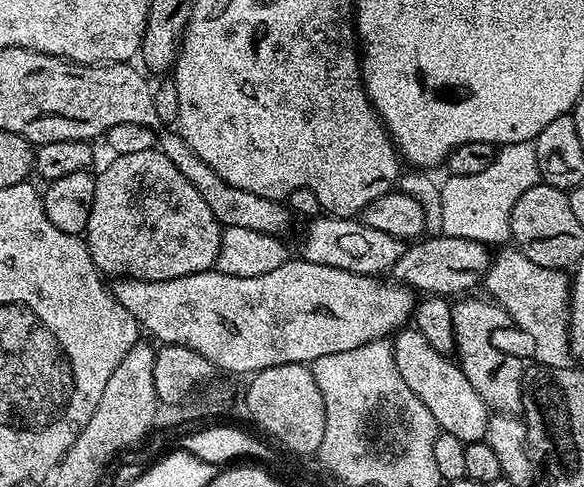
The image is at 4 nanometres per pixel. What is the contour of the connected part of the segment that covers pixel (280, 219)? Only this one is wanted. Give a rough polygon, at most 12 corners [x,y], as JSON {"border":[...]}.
{"border":[[178,131],[157,148],[221,226],[280,235],[290,211],[224,182]]}

